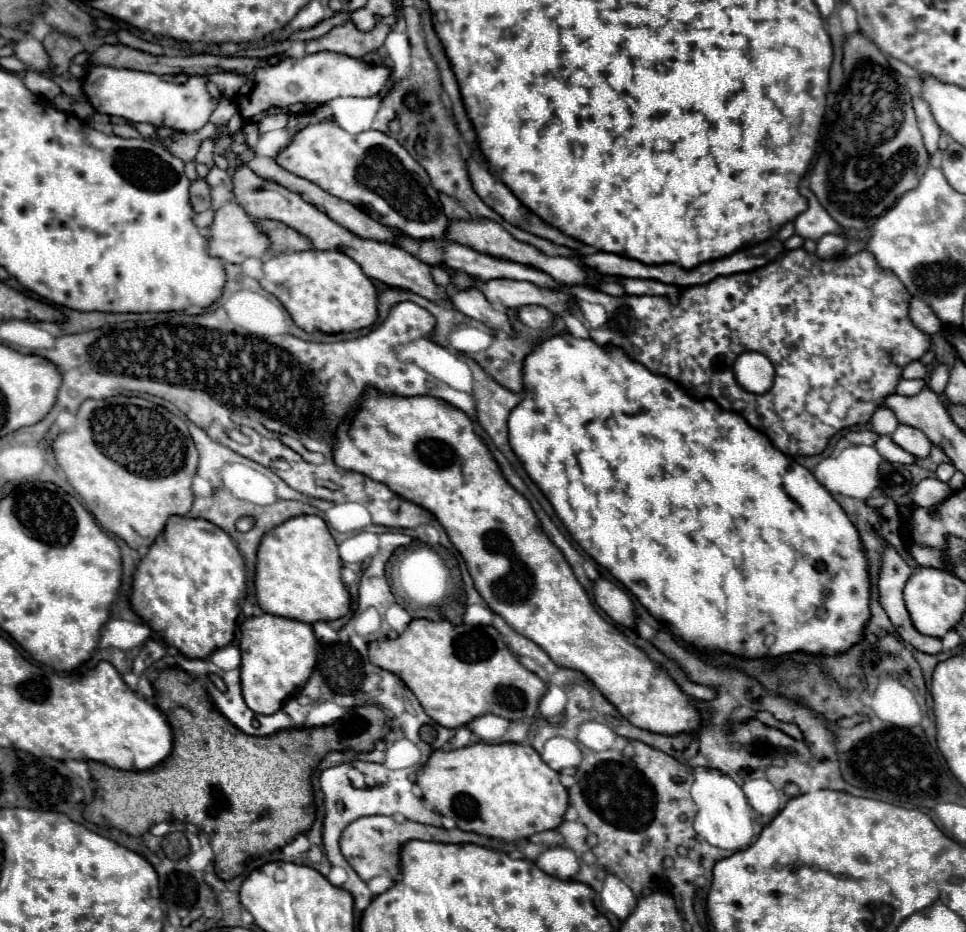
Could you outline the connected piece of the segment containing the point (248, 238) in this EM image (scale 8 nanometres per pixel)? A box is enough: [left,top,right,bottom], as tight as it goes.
[208,202,270,264]

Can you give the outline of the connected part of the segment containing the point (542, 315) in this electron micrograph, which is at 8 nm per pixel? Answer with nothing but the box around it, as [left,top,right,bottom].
[516,306,554,328]

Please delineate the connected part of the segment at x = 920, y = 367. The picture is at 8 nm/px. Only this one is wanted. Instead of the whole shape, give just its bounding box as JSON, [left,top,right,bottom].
[902,362,926,378]

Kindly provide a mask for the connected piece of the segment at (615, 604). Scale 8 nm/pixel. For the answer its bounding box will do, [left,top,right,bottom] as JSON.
[594,578,634,626]

